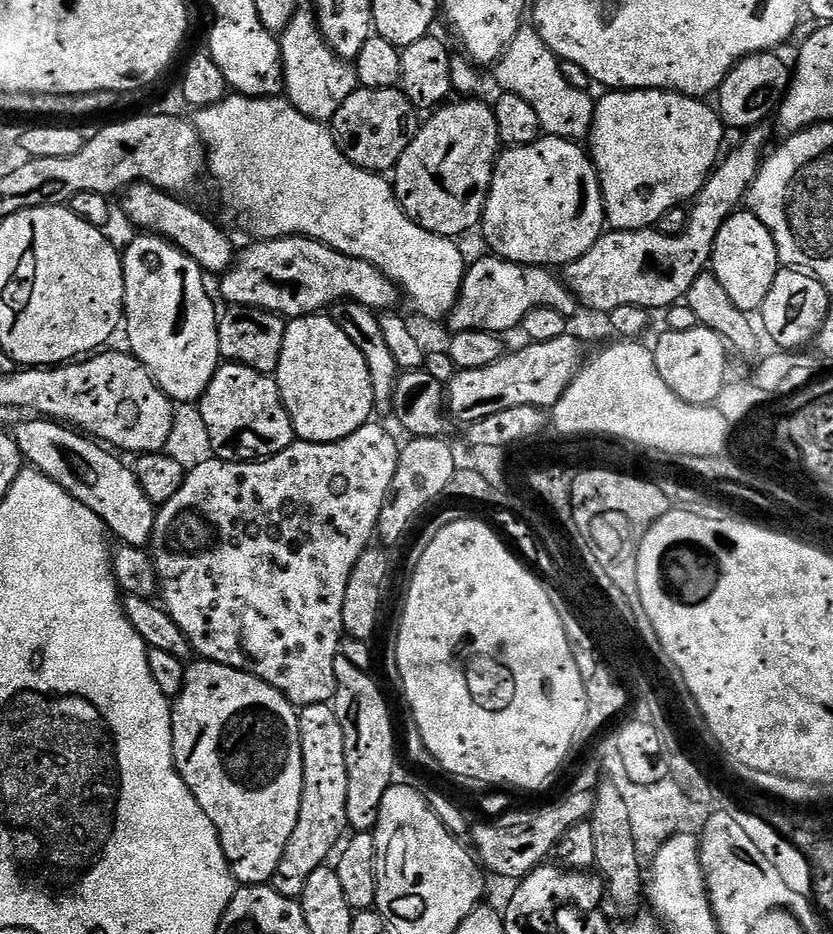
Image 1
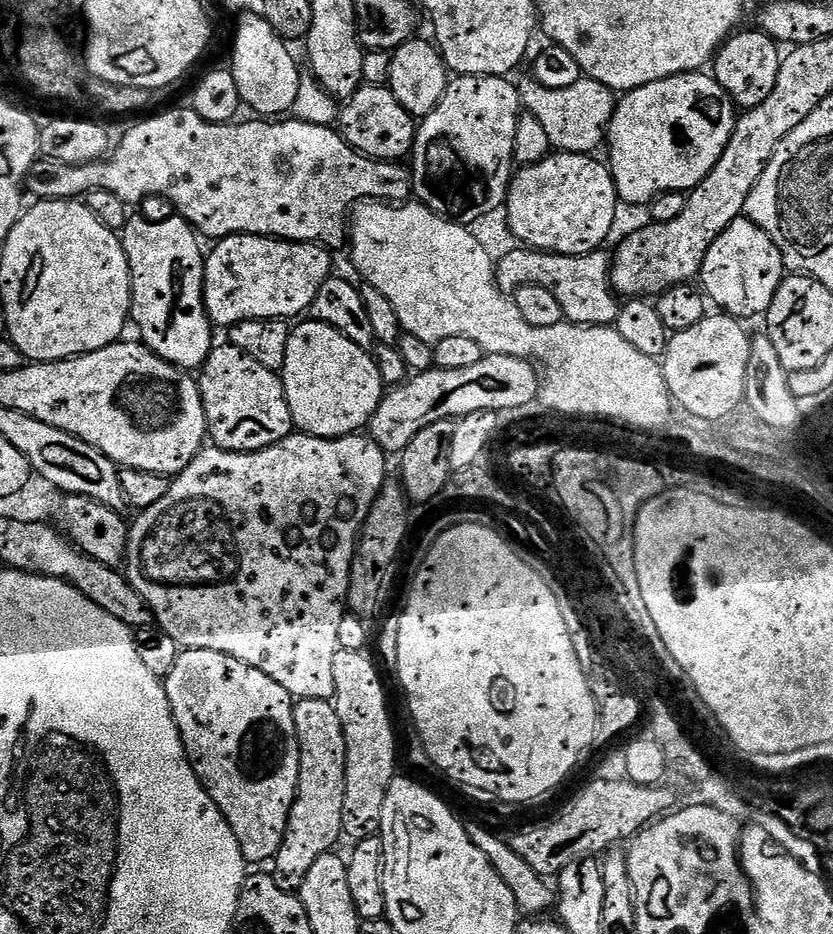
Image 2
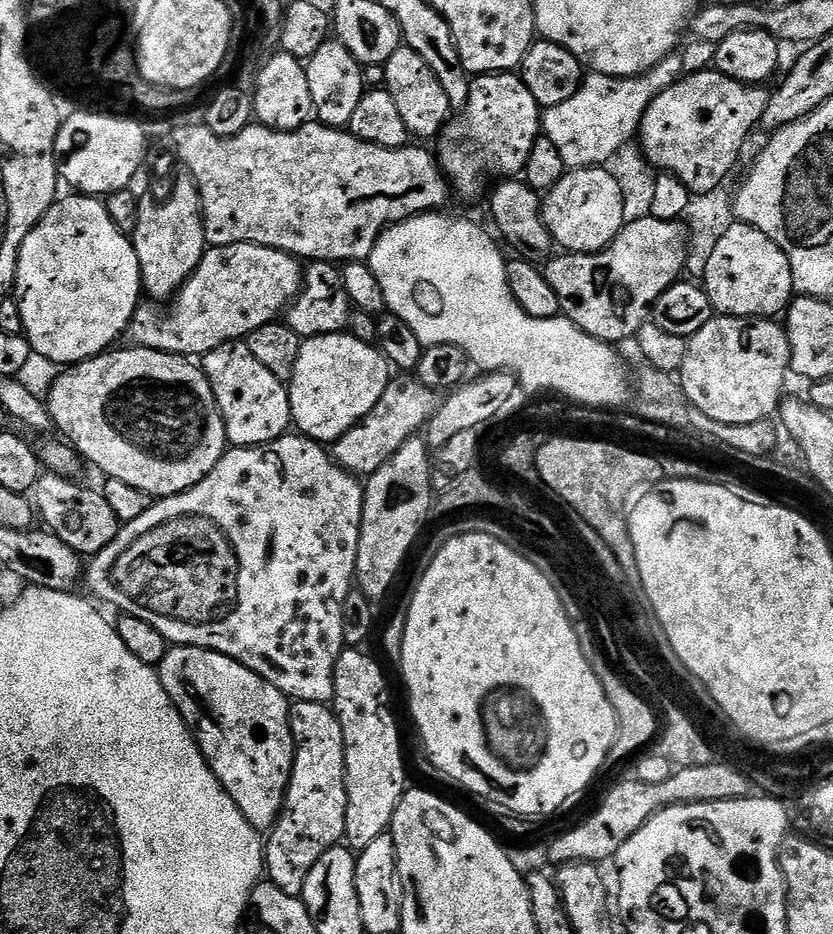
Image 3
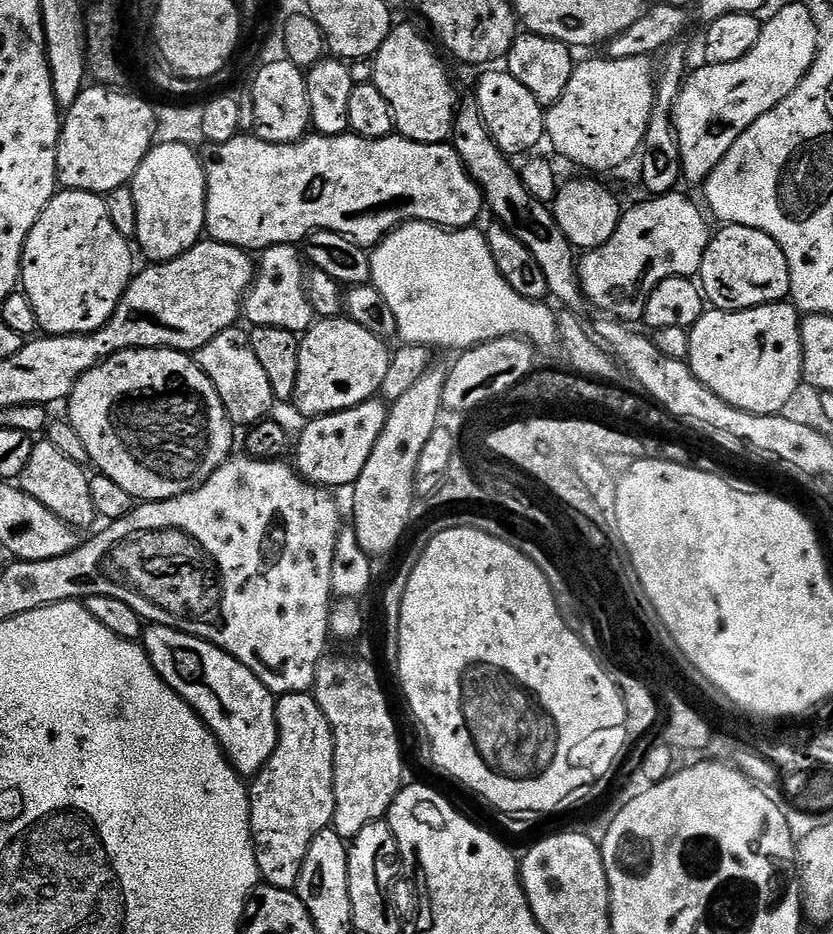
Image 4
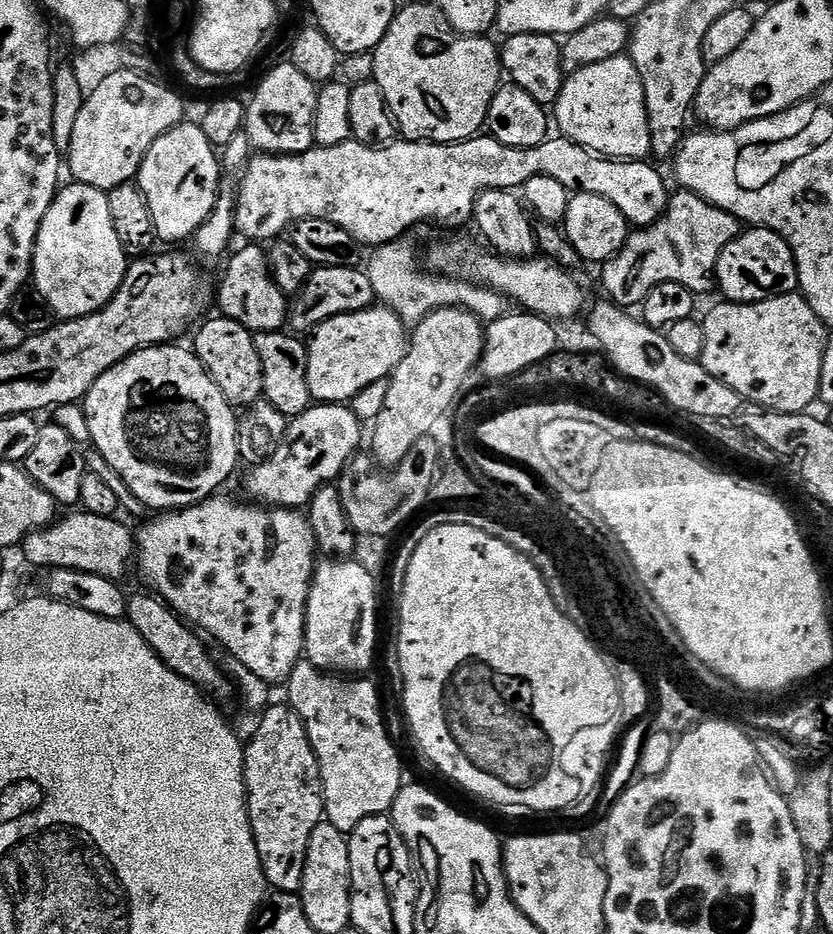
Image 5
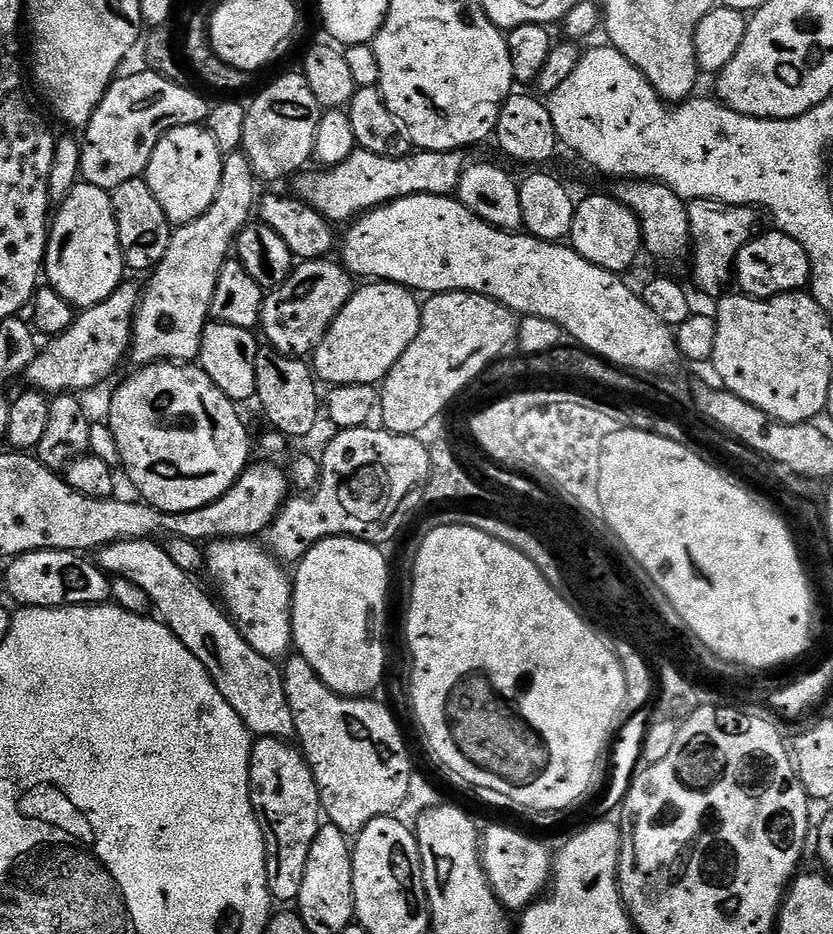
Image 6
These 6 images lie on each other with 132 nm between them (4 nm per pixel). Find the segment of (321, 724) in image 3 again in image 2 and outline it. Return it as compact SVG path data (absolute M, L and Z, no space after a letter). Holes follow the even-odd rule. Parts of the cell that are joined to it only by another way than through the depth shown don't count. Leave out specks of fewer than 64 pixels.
M296 700L292 705L296 737L300 747L300 777L296 801L288 815L282 844L274 857L274 875L282 890L299 893L310 866L342 840L342 810L346 794L346 738L332 700Z

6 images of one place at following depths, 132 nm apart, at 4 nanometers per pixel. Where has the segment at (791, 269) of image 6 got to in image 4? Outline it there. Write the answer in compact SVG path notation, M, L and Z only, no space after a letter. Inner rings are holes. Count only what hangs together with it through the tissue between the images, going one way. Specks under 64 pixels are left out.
M729 224L711 237L708 249L702 258L698 283L705 301L713 309L722 312L737 312L757 308L763 304L779 304L790 296L790 266L782 246L762 230L750 226Z

